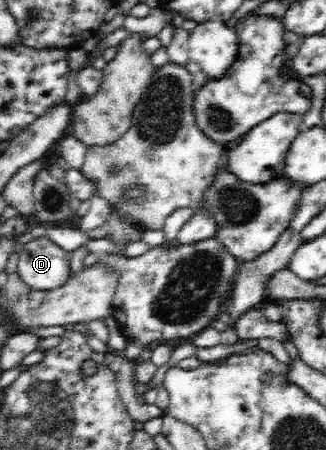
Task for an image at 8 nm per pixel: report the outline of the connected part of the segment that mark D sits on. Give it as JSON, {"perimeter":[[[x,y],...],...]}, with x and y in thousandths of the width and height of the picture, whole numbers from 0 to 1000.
{"perimeter":[[[86,527],[64,540],[49,604],[95,642],[175,642],[218,613],[215,571],[141,527]]]}

